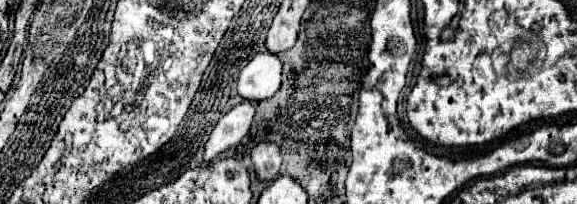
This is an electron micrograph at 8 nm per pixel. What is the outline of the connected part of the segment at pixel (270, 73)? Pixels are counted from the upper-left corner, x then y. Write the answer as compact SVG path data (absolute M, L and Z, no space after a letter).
M258 52L238 78L238 94L244 100L260 102L270 98L280 88L282 78L282 60L272 52Z

